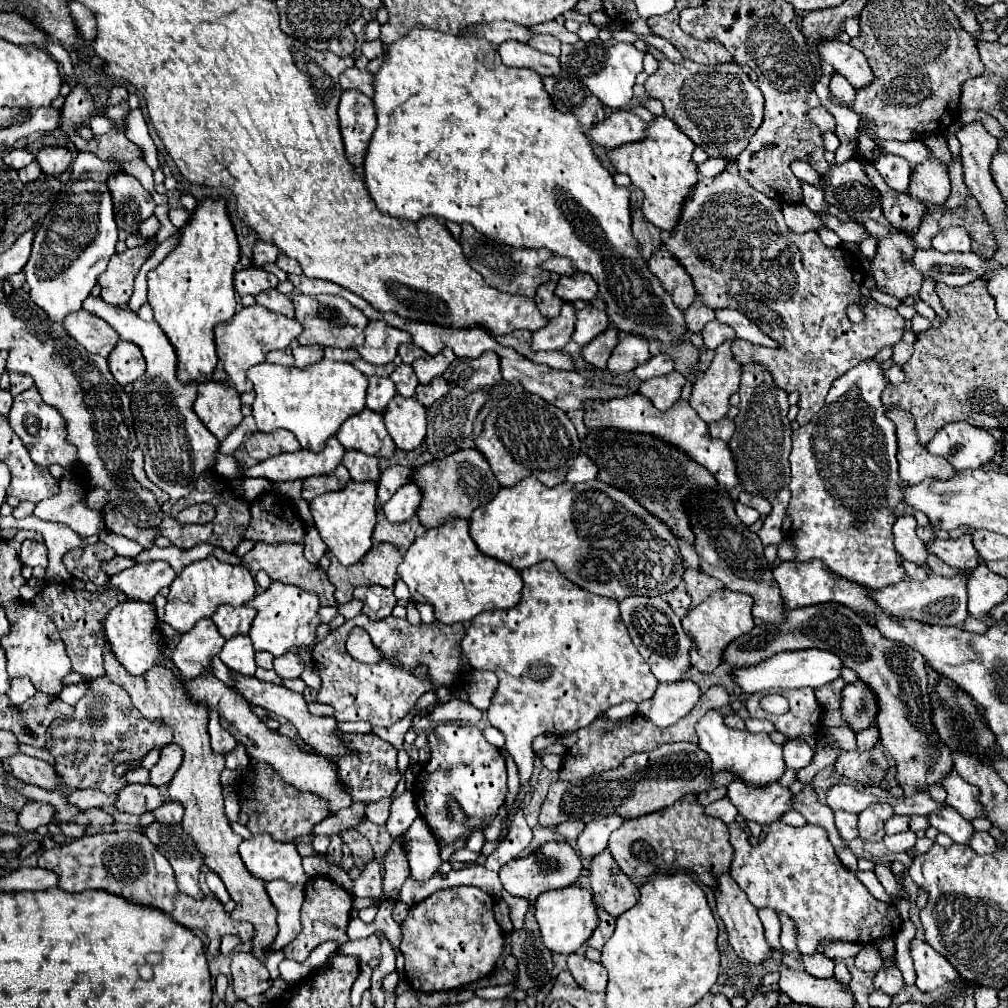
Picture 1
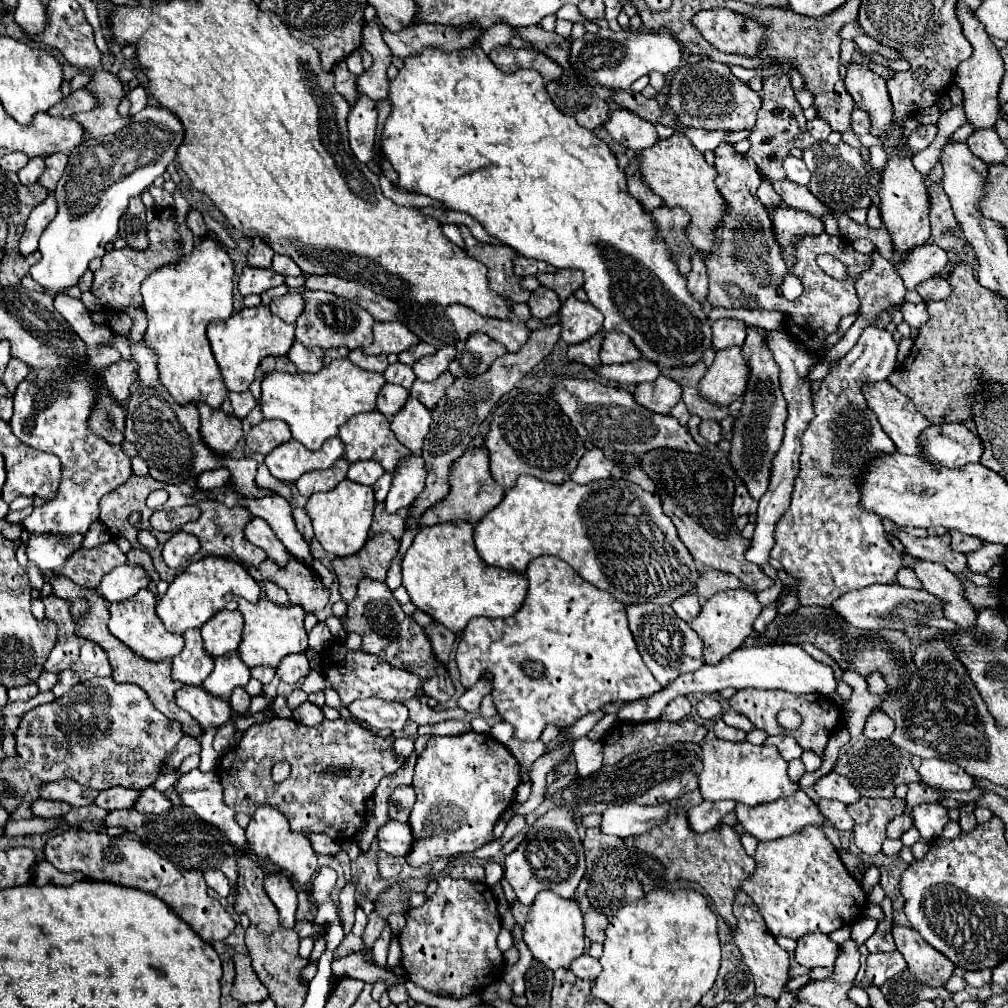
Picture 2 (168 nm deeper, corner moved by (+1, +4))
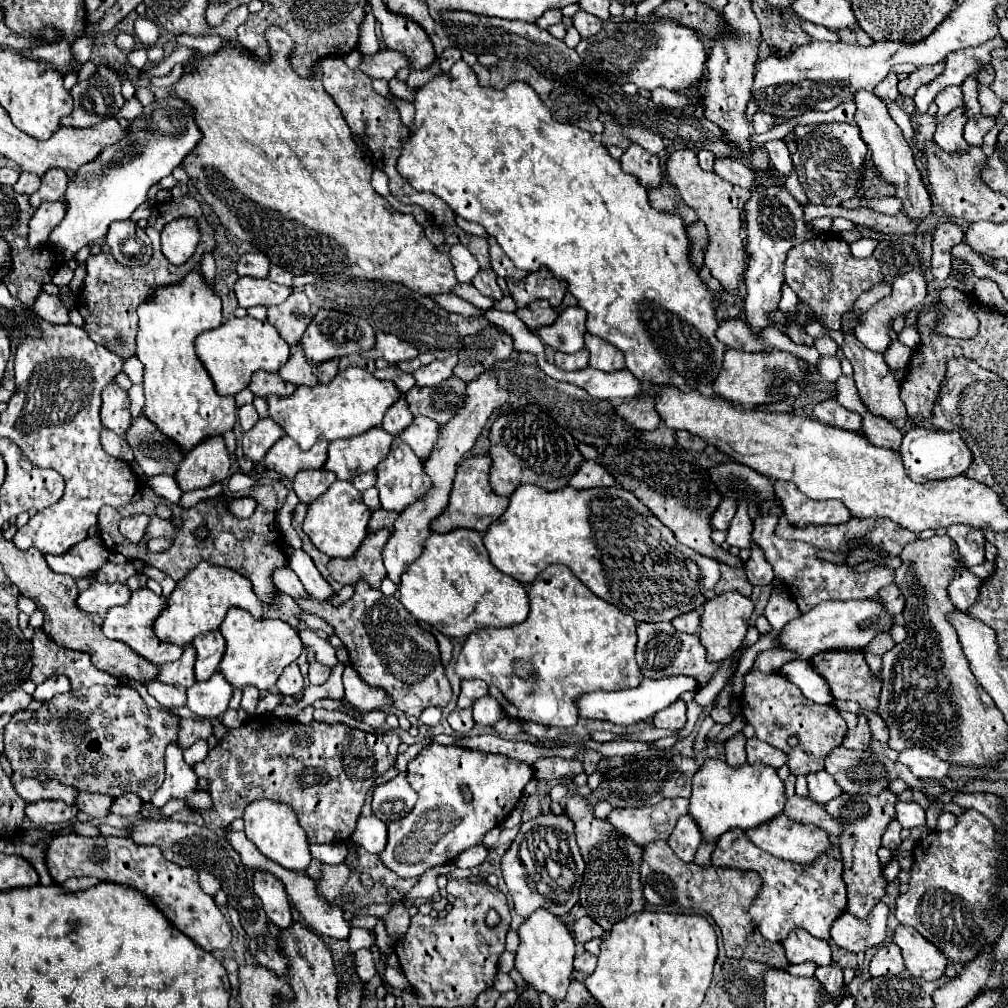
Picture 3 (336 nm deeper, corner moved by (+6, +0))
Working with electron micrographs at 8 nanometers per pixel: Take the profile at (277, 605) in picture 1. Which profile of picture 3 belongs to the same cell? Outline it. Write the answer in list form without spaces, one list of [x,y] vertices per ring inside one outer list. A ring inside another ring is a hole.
[[[242,608],[228,610],[228,614],[220,626],[220,632],[226,640],[226,650],[218,664],[218,672],[222,672],[222,676],[238,690],[242,690],[250,684],[254,684],[260,692],[274,688],[282,670],[286,666],[290,666],[302,654],[302,648],[304,648],[298,632],[288,622],[284,622],[280,618],[254,620],[250,616],[250,612],[242,610]]]

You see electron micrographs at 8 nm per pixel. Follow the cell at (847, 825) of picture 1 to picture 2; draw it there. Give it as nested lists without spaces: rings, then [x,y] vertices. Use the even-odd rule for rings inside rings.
[[[821,800],[819,810],[827,818],[827,822],[831,826],[835,826],[837,830],[851,830],[853,828],[853,820],[847,814],[847,806],[843,802],[839,802],[839,800]]]

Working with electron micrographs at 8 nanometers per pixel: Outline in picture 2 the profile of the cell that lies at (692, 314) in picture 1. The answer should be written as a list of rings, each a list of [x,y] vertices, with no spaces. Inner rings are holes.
[[[699,252],[693,254],[691,264],[693,264],[693,270],[687,276],[687,290],[691,292],[691,296],[695,296],[695,300],[699,304],[705,304],[707,292],[709,292],[709,282],[707,282],[707,270],[705,270],[705,264],[703,264],[703,258]]]

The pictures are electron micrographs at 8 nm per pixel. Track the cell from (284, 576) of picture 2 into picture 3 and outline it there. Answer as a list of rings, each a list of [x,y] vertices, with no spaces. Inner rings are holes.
[[[358,582],[354,596],[340,606],[316,598],[298,598],[296,602],[304,612],[316,614],[334,626],[338,638],[348,650],[354,670],[366,684],[384,688],[392,696],[392,708],[418,718],[424,708],[444,708],[450,702],[452,690],[440,662],[434,634],[420,628],[418,620],[406,612],[396,596],[386,596],[370,584]]]

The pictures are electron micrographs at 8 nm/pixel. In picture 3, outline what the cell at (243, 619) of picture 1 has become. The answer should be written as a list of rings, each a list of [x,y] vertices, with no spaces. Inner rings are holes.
[[[220,630],[208,632],[206,636],[196,636],[192,642],[196,650],[196,680],[210,680],[210,676],[218,670],[218,660],[222,660],[222,650],[226,648],[226,640],[222,640]]]

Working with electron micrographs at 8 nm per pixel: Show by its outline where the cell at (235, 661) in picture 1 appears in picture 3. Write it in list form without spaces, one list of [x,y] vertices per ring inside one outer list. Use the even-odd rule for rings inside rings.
[[[216,672],[206,682],[196,682],[186,692],[186,708],[190,708],[200,718],[218,718],[228,710],[228,702],[232,698],[232,688]]]

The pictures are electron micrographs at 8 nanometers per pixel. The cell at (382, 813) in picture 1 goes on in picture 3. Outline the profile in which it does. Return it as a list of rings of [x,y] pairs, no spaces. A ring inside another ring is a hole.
[[[372,710],[372,712],[368,712],[366,716],[362,716],[362,720],[368,722],[370,728],[380,730],[380,728],[384,728],[384,724],[386,724],[386,714],[384,714],[382,710]]]

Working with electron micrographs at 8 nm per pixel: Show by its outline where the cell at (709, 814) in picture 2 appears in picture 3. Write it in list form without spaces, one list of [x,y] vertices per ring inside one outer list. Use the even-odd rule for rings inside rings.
[[[686,814],[678,819],[667,842],[680,860],[692,862],[692,858],[694,858],[700,842],[702,842],[700,832],[698,832],[698,824],[694,824],[692,816]]]

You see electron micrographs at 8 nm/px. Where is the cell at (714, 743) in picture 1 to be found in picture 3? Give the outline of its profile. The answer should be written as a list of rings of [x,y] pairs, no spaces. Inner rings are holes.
[[[708,760],[692,780],[692,796],[688,814],[696,820],[702,842],[716,842],[722,834],[738,828],[750,830],[760,824],[770,822],[784,810],[784,782],[778,778],[774,768],[762,764],[744,764],[732,768],[720,760]]]

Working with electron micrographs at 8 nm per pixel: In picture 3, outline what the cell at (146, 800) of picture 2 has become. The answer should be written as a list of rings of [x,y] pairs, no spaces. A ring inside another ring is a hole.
[[[122,794],[122,796],[114,798],[110,812],[118,814],[118,816],[134,816],[140,812],[140,808],[142,808],[142,802],[136,794]]]

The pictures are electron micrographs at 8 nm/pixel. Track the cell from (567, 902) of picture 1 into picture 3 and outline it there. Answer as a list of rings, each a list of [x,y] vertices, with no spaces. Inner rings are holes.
[[[542,908],[536,910],[518,930],[520,946],[516,950],[514,968],[522,974],[528,986],[534,990],[548,994],[554,1002],[560,1002],[566,996],[570,974],[572,974],[572,960],[574,960],[574,938],[568,928],[558,920],[554,914],[544,912]]]

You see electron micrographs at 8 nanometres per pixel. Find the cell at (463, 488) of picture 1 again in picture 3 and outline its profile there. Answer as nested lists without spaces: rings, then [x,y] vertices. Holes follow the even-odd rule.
[[[488,454],[486,456],[466,458],[458,466],[456,478],[452,482],[452,492],[450,492],[448,508],[446,508],[446,512],[442,516],[438,516],[432,522],[432,530],[434,532],[444,534],[444,532],[450,532],[450,530],[456,530],[456,528],[472,528],[472,530],[478,530],[478,532],[484,534],[488,530],[488,526],[506,512],[508,498],[494,494],[494,490],[490,488],[490,482],[488,482],[490,466],[492,466],[492,458]]]

